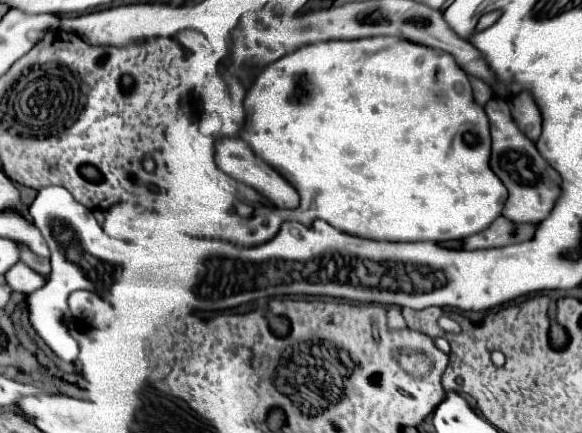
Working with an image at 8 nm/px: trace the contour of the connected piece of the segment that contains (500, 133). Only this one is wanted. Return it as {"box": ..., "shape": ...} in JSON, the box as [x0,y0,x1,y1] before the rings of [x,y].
{"box":[484,99,562,223],"shape":[[[490,99],[484,109],[490,119],[490,131],[492,131],[490,167],[502,179],[502,183],[508,187],[510,193],[502,215],[514,223],[534,223],[546,219],[562,193],[560,175],[546,163],[546,159],[538,153],[536,145],[520,133],[516,121],[512,121],[510,105],[504,99]]]}

